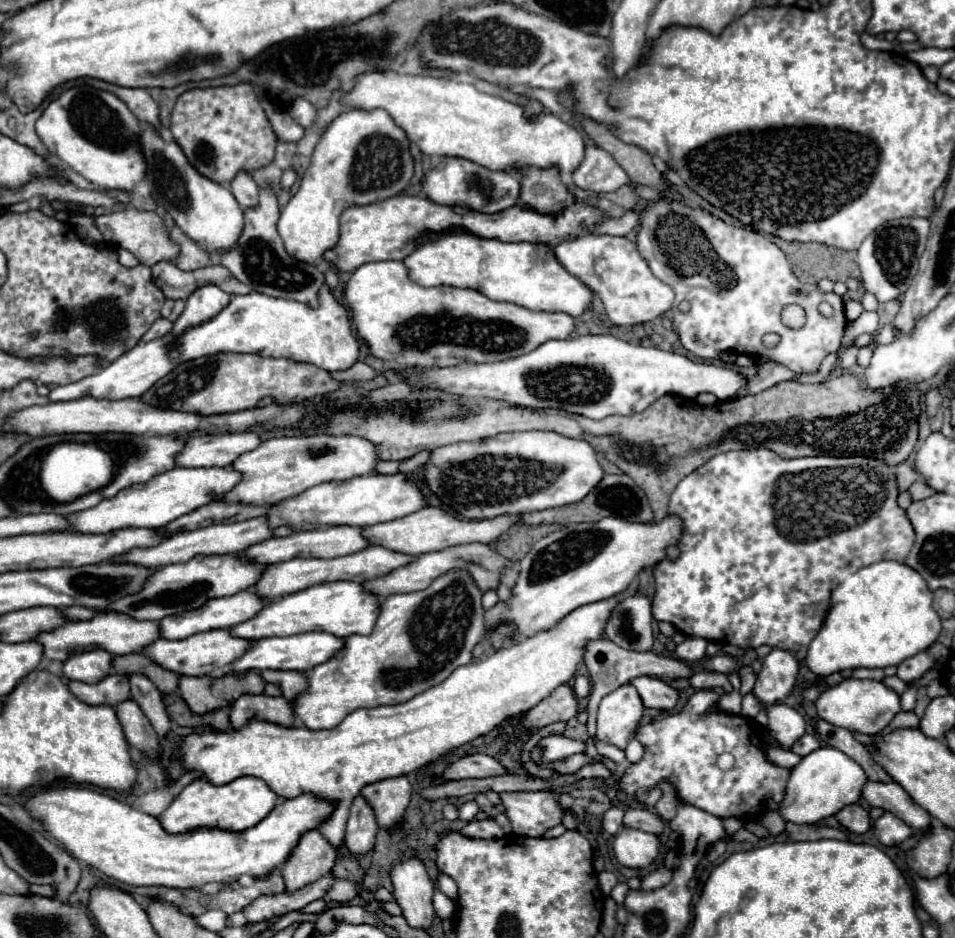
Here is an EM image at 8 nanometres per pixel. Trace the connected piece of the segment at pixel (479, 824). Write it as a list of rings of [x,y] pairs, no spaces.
[[[494,819],[470,821],[460,833],[464,837],[470,837],[470,839],[500,839],[504,835],[502,827]]]

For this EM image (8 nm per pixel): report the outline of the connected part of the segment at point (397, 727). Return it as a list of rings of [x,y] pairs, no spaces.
[[[628,587],[626,591],[618,593],[616,597],[596,601],[582,605],[568,613],[556,627],[542,631],[534,637],[526,637],[524,641],[510,643],[498,651],[492,651],[484,657],[478,657],[476,661],[458,667],[446,681],[440,685],[430,687],[428,691],[412,697],[406,703],[392,705],[392,707],[374,707],[374,709],[356,709],[350,713],[338,727],[334,729],[320,729],[320,731],[310,731],[310,729],[298,729],[298,727],[282,727],[274,725],[268,721],[250,721],[246,727],[240,731],[228,729],[228,731],[214,731],[214,733],[202,733],[202,735],[190,735],[182,741],[182,765],[192,771],[198,769],[204,773],[204,777],[214,783],[214,785],[226,785],[238,777],[252,775],[262,779],[272,791],[276,791],[280,797],[290,799],[298,797],[302,793],[314,793],[322,799],[334,801],[336,811],[332,817],[320,827],[320,833],[334,845],[336,849],[342,847],[344,843],[344,829],[346,829],[346,819],[348,819],[348,809],[352,805],[352,799],[360,793],[360,789],[368,783],[376,783],[382,779],[390,777],[400,777],[408,775],[410,771],[420,769],[422,765],[438,759],[440,755],[446,755],[448,751],[490,733],[494,727],[504,723],[510,717],[518,717],[526,711],[530,711],[534,705],[538,705],[542,699],[546,699],[556,687],[568,683],[574,673],[578,663],[584,657],[586,643],[592,639],[600,639],[604,635],[606,621],[614,607],[634,595],[634,587]]]

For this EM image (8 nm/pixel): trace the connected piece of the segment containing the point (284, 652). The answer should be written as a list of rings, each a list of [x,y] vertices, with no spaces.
[[[298,633],[290,637],[266,637],[252,643],[252,647],[236,661],[232,661],[232,673],[244,675],[248,671],[268,671],[268,669],[280,669],[280,671],[310,671],[312,667],[328,661],[338,649],[342,647],[342,639],[330,637],[330,633]]]

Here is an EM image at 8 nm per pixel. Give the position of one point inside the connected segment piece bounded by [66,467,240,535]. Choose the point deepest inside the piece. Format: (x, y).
(150, 505)

